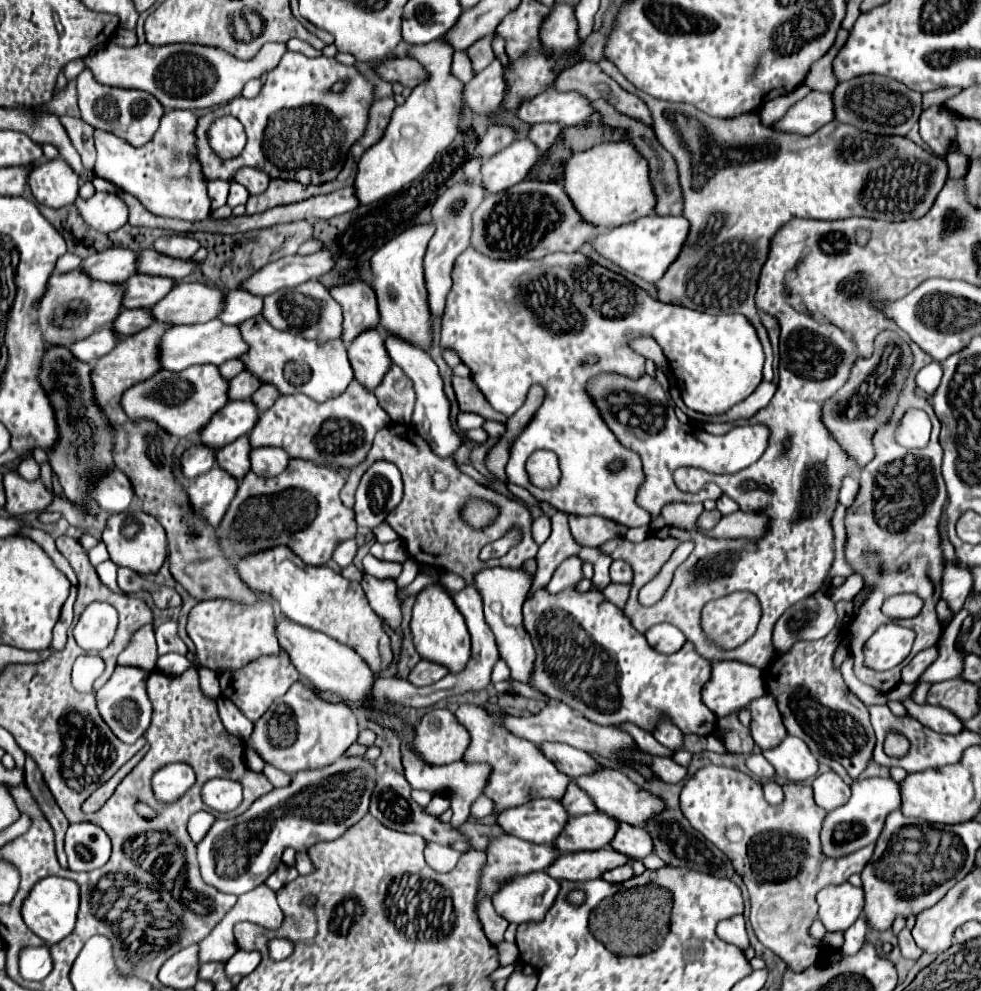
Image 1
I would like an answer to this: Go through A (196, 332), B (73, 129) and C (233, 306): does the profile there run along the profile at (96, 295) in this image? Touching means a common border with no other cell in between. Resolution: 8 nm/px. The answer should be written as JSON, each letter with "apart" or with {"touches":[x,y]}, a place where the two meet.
{"A":"apart","B":"apart","C":"apart"}

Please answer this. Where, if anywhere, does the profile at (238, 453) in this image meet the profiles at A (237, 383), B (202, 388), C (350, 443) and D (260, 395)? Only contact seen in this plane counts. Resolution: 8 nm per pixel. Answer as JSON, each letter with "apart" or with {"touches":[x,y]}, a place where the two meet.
{"A":"apart","B":"apart","C":{"touches":[249,441]},"D":"apart"}

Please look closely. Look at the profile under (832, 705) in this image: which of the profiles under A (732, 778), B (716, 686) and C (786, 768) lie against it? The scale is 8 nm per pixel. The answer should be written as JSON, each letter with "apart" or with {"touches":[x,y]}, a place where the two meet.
{"A":"apart","B":{"touches":[764,680]},"C":{"touches":[804,742]}}

